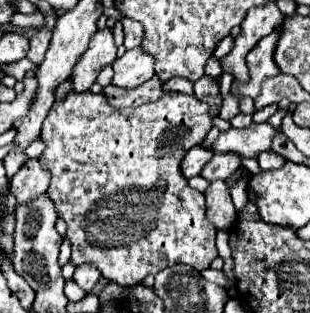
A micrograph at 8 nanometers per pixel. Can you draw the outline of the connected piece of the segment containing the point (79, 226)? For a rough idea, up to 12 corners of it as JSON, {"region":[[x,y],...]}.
{"region":[[67,94],[41,130],[75,266],[217,258],[179,158],[211,108]]}

